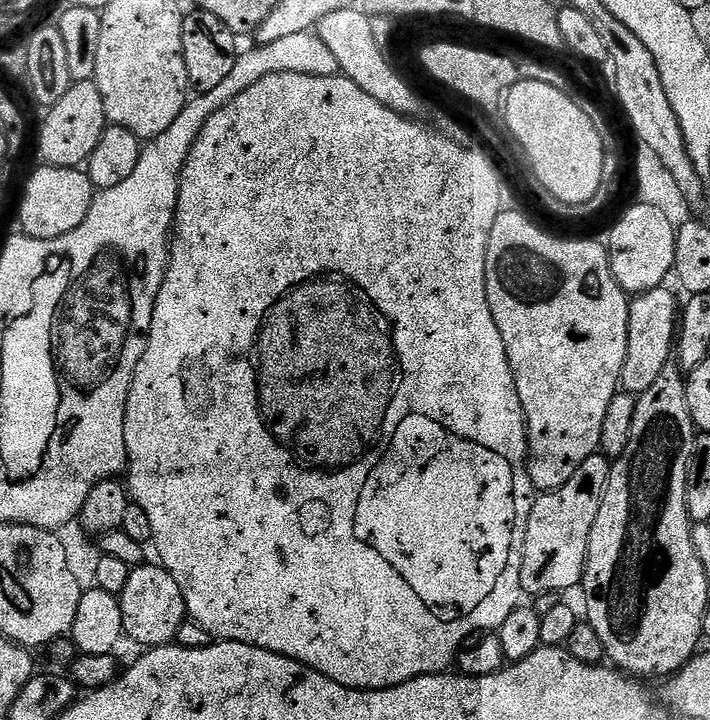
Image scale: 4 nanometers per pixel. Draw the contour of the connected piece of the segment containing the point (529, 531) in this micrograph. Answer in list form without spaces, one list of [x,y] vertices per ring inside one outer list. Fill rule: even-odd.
[[[597,454],[586,458],[586,462],[574,470],[570,482],[553,492],[539,493],[533,499],[530,518],[526,522],[520,571],[520,591],[525,597],[535,598],[551,592],[565,594],[583,581],[590,530],[594,530],[594,518],[598,518],[611,473],[612,464],[608,457]]]

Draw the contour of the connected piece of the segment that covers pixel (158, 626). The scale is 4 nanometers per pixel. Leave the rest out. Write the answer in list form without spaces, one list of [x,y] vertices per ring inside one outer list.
[[[145,562],[129,571],[126,586],[120,591],[124,635],[130,641],[141,644],[141,649],[160,648],[173,643],[179,628],[186,622],[188,607],[178,590],[178,582],[159,563]]]

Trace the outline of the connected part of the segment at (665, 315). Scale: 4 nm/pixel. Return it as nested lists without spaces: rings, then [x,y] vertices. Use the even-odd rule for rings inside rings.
[[[668,286],[639,293],[628,306],[628,345],[626,362],[620,375],[620,388],[633,394],[650,390],[658,374],[662,374],[662,366],[673,359],[677,335],[678,300],[676,304],[676,296]]]

